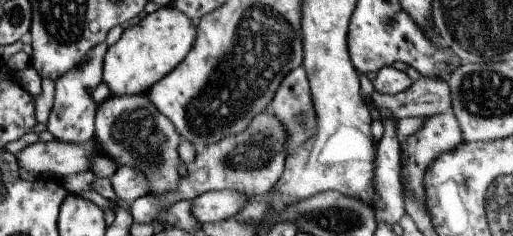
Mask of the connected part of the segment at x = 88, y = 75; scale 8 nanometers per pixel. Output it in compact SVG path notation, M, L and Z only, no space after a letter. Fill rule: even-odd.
M105 42L96 45L77 67L69 69L67 73L56 79L54 101L49 119L46 121L47 129L53 134L55 140L78 144L94 139L95 113L98 106L91 94L103 81L103 62L107 50L108 46Z

